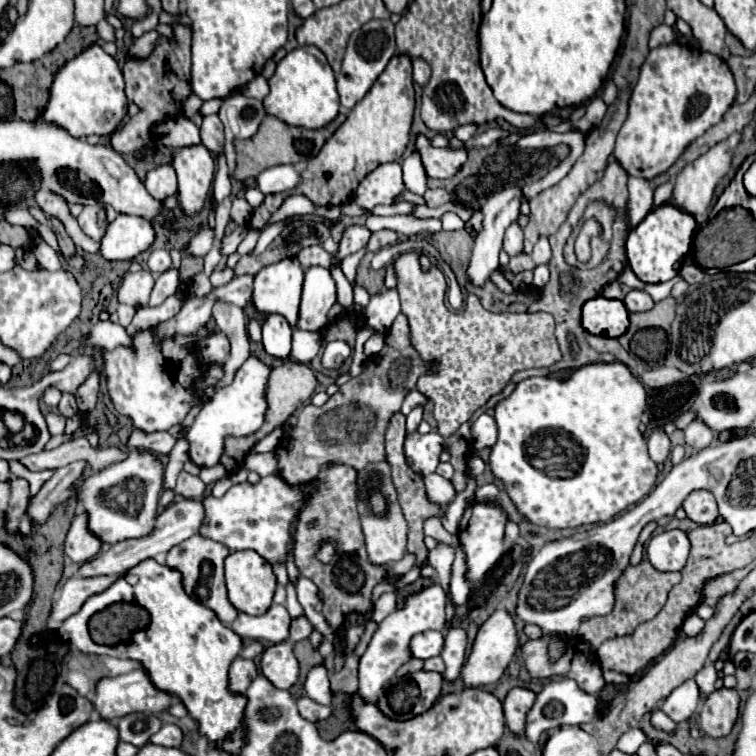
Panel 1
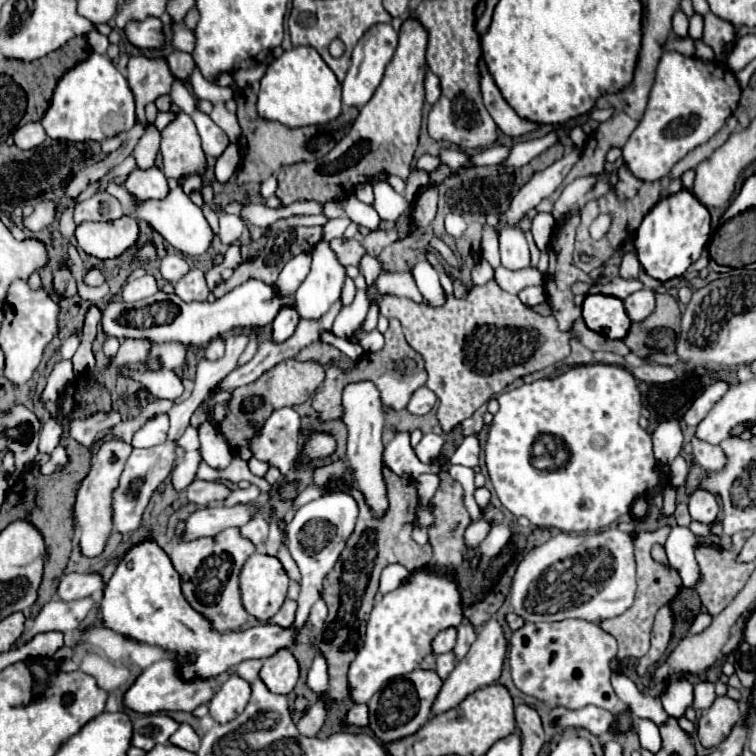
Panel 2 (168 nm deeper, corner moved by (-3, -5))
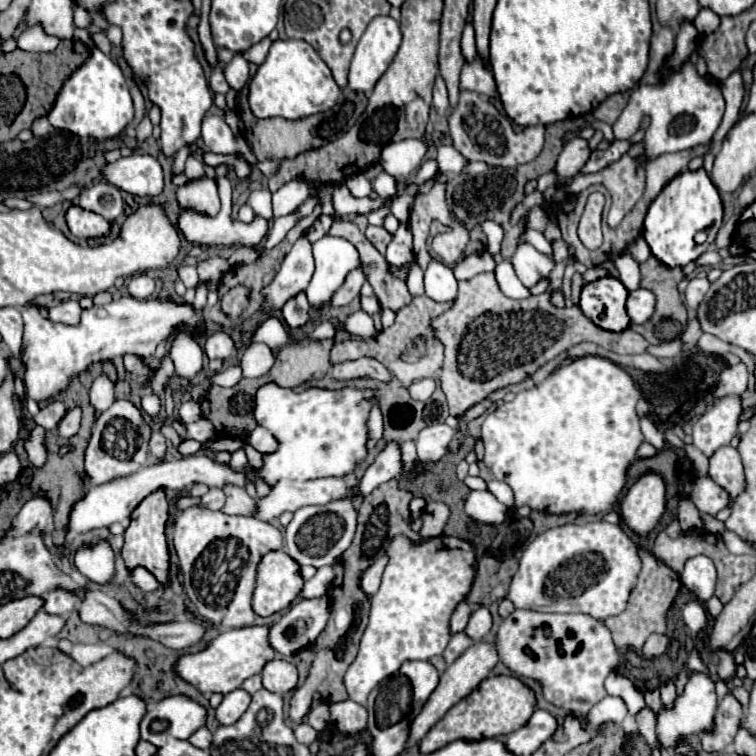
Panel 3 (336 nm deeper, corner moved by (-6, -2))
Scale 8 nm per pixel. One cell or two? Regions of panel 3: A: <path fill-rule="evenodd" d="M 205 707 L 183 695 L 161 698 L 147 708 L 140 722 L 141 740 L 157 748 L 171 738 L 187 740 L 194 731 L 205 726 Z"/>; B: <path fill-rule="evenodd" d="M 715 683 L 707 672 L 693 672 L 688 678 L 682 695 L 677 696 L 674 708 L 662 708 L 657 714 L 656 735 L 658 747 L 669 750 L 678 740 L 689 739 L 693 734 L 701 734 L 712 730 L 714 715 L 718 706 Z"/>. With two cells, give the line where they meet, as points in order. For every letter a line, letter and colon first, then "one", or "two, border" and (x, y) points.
A: one
B: one

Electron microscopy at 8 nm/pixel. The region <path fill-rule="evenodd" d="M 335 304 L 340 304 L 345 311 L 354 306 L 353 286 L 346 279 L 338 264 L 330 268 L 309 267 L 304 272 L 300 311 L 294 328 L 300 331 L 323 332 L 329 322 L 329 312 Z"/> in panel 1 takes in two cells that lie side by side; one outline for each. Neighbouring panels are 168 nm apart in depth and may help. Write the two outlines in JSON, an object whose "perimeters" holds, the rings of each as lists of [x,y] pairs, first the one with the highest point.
{"perimeters":[[[[338,264],[329,268],[334,279],[335,287],[337,289],[337,304],[340,304],[345,311],[354,306],[353,300],[353,286],[346,279],[341,267]]],[[[309,267],[304,272],[300,311],[294,328],[323,332],[331,307],[337,304],[337,289],[329,268]]]]}

